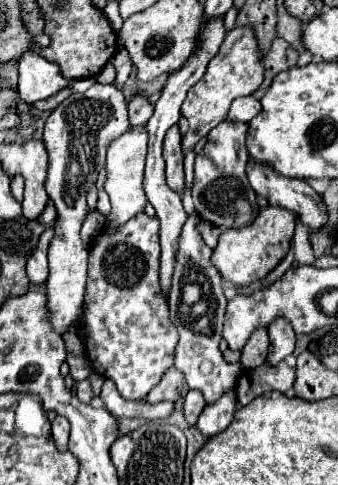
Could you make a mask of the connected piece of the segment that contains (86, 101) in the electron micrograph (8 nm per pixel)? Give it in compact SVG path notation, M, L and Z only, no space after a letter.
M96 82L94 86L90 86L86 92L76 92L70 94L62 104L58 104L46 124L44 124L44 146L48 152L48 176L44 182L44 188L50 196L50 200L56 206L56 224L54 224L54 238L50 242L50 250L48 250L48 264L50 264L50 276L46 280L46 296L48 296L48 310L50 310L50 320L52 326L58 334L68 332L70 324L78 318L80 310L82 310L82 300L84 300L84 292L86 292L86 268L88 268L88 254L90 254L90 246L82 242L80 238L80 228L82 222L88 216L88 206L86 206L86 192L96 184L98 172L104 168L104 160L106 160L106 150L110 146L112 140L116 140L120 134L124 134L130 128L128 122L128 112L126 112L126 98L124 94L112 86L112 84L100 84Z

